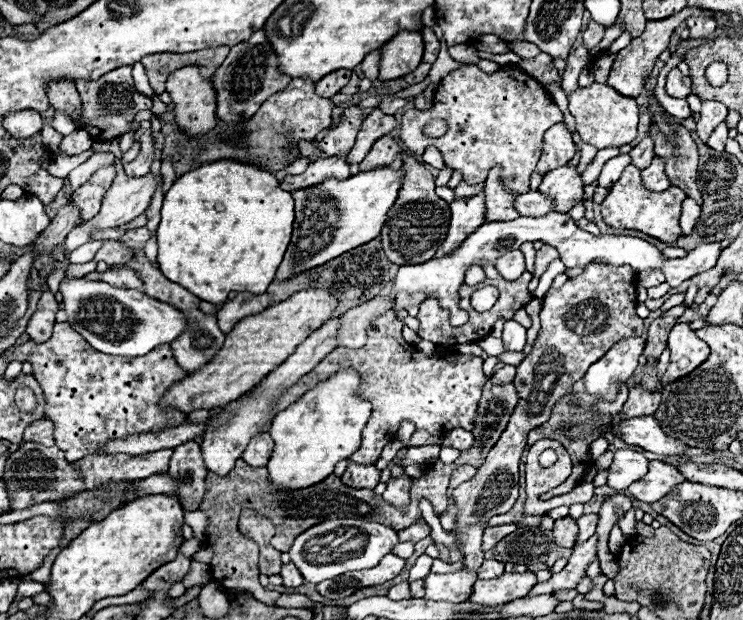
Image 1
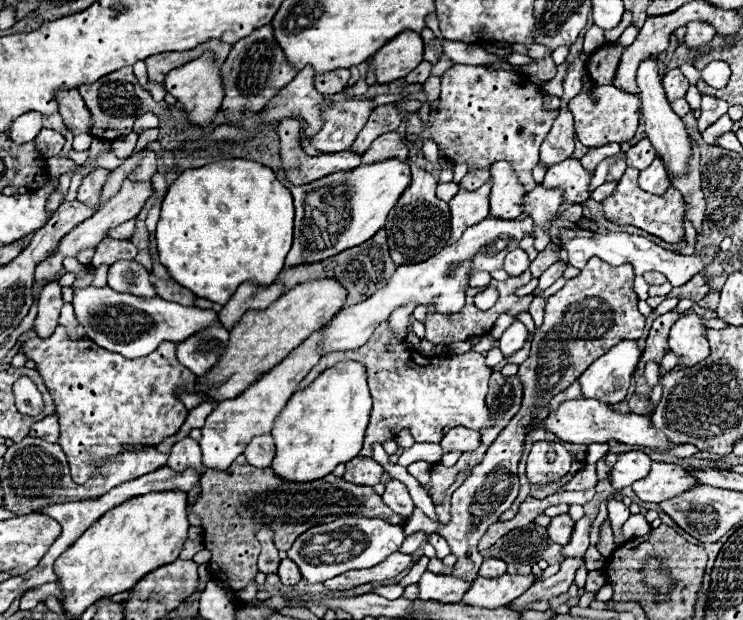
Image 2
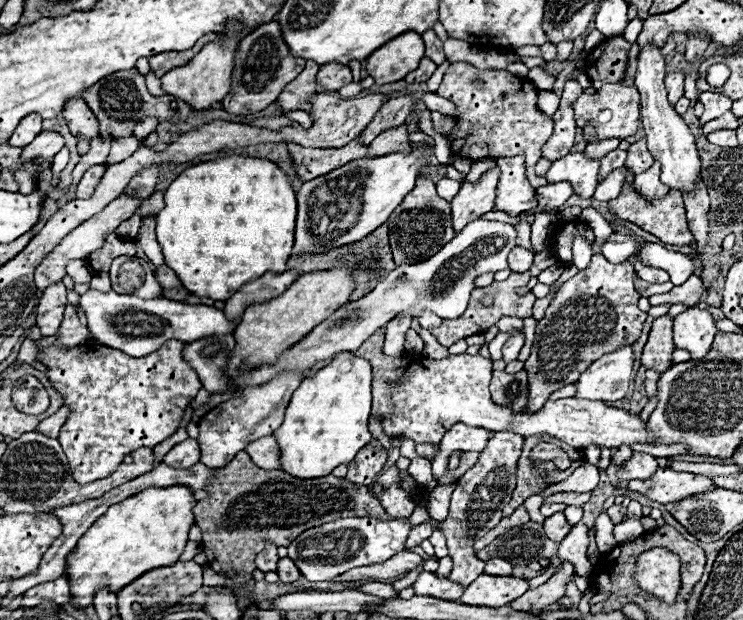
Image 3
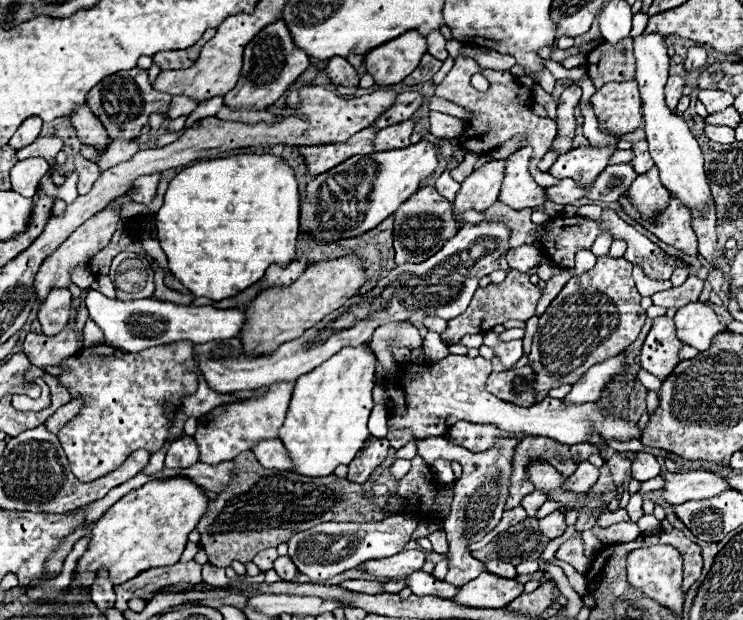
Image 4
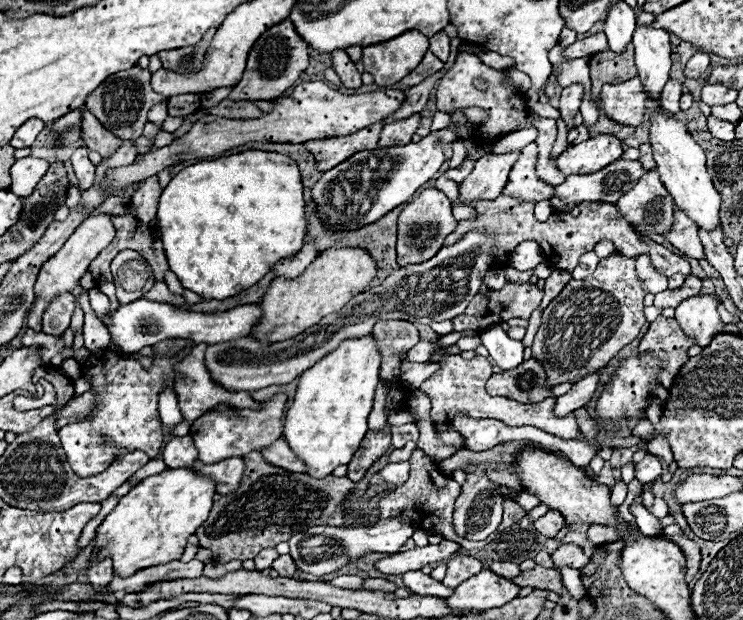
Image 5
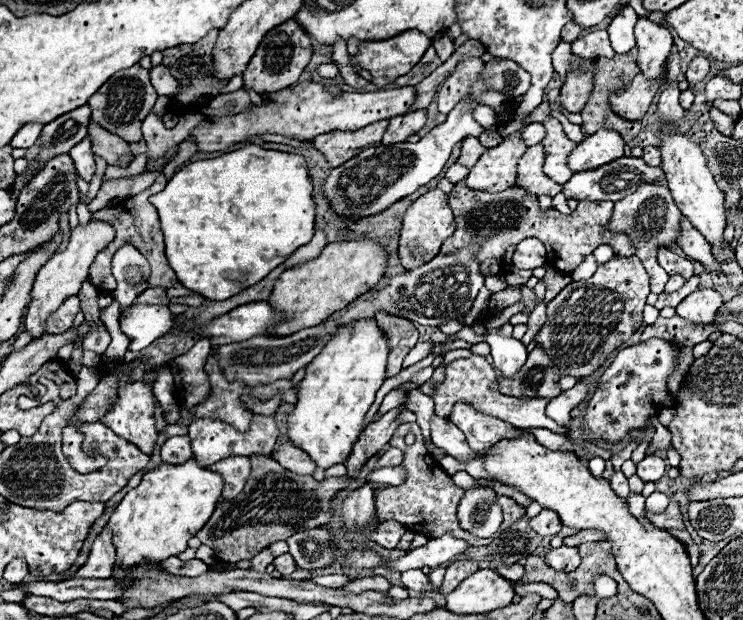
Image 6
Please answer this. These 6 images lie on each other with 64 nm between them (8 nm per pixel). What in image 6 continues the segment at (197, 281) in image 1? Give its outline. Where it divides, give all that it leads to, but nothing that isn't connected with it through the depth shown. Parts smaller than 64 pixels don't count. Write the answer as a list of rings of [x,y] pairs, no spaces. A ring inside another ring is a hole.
[[[248,144],[178,170],[150,202],[160,214],[166,256],[178,280],[212,300],[226,300],[288,260],[314,236],[314,182],[304,156]]]

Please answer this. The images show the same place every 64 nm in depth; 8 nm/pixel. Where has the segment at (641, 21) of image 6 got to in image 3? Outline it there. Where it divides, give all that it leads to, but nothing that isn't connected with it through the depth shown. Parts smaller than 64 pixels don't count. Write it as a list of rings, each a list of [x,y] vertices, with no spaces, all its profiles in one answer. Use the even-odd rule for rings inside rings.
[[[652,42],[642,46],[642,50],[638,54],[638,70],[636,70],[634,84],[642,98],[640,114],[642,114],[642,126],[646,132],[646,140],[648,140],[648,150],[654,156],[654,160],[660,162],[660,166],[662,166],[662,176],[660,176],[662,184],[666,184],[672,190],[694,192],[696,182],[702,172],[700,154],[698,154],[696,140],[692,136],[690,128],[686,126],[682,116],[676,114],[674,108],[668,104],[664,76],[666,76],[666,62],[664,62],[662,50]]]

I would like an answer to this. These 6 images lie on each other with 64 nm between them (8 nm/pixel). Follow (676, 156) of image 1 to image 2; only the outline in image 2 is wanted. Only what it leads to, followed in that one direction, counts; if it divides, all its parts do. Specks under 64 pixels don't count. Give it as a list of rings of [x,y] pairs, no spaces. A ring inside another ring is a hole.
[[[692,140],[690,172],[684,178],[676,178],[672,182],[672,186],[682,192],[682,198],[688,204],[686,218],[696,228],[696,234],[702,234],[702,222],[704,222],[704,212],[706,212],[706,198],[704,198],[704,192],[702,192],[702,180],[700,180],[698,162],[700,162],[700,150],[698,150],[696,142]]]

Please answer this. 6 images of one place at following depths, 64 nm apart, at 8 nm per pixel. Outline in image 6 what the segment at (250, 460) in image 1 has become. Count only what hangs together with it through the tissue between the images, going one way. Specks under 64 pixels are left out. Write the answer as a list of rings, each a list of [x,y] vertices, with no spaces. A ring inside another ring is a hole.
[[[282,444],[278,448],[278,452],[272,454],[272,458],[278,460],[286,470],[290,470],[294,474],[308,474],[308,476],[312,476],[314,470],[318,468],[316,462],[306,452],[302,452],[296,446],[290,446],[290,444]]]

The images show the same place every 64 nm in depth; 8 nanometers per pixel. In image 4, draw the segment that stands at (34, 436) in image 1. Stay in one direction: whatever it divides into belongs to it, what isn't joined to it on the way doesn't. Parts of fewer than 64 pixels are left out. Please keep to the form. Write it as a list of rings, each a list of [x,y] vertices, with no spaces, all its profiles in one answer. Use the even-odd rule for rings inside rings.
[[[74,398],[74,400],[70,400],[68,404],[60,406],[60,408],[46,420],[46,428],[48,428],[50,432],[58,434],[58,430],[60,430],[66,422],[70,422],[70,420],[82,410],[82,406],[84,406],[82,398]]]

